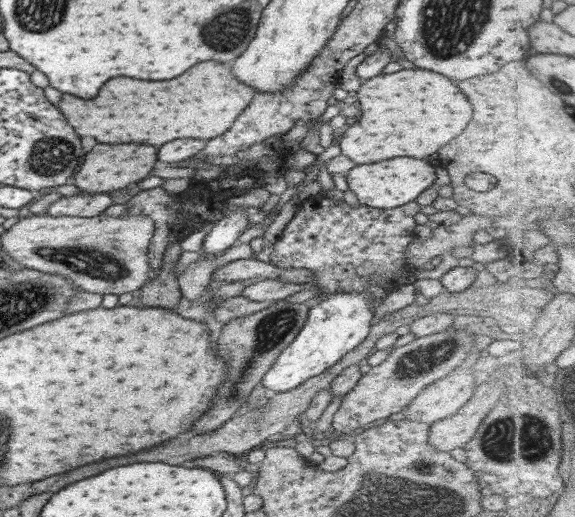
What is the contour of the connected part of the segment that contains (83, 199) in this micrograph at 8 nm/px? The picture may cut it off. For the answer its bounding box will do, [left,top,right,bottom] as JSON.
[45,194,111,217]

